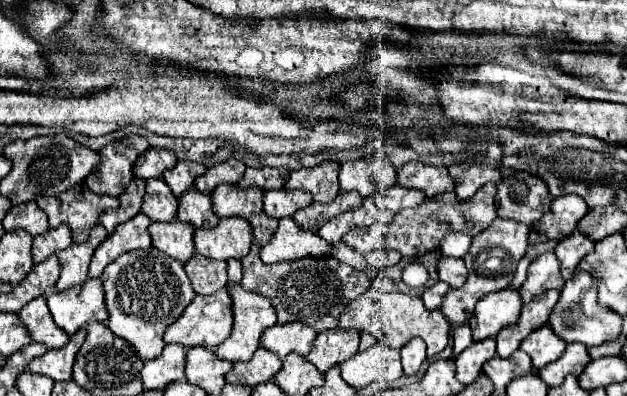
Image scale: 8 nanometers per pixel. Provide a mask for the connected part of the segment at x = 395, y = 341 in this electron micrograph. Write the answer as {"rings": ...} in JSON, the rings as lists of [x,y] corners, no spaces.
{"rings":[[[383,273],[371,281],[371,287],[359,299],[349,303],[349,307],[341,313],[339,327],[371,333],[379,343],[389,345],[393,349],[403,347],[413,337],[421,337],[427,343],[429,357],[435,357],[437,353],[441,353],[447,347],[449,335],[451,335],[451,325],[439,309],[429,311],[429,309],[425,309],[425,305],[421,303],[419,297],[403,295],[397,289],[397,285]]]}

